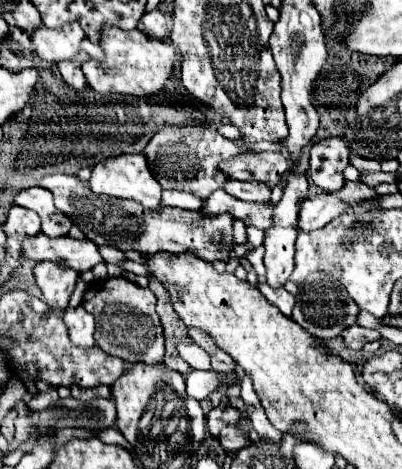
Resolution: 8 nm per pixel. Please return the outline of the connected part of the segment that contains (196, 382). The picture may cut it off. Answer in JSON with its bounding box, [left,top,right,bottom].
[186,371,238,401]

